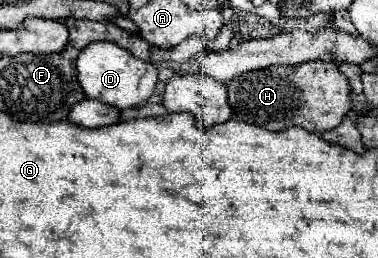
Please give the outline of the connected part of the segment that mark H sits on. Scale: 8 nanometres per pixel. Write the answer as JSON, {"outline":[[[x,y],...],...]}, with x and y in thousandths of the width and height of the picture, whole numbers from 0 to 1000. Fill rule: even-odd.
{"outline":[[[841,233],[783,256],[709,256],[698,271],[651,279],[630,302],[614,302],[598,341],[619,457],[698,488],[709,504],[799,488],[815,512],[862,512],[894,488],[931,426],[931,341],[915,295],[878,240]]]}

